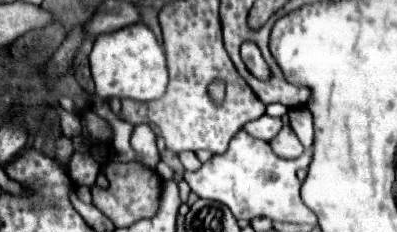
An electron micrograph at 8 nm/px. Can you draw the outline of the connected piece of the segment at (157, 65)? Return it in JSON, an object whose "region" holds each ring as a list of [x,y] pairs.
{"region":[[[129,24],[117,32],[101,34],[89,54],[91,76],[95,82],[95,92],[101,98],[131,98],[139,102],[157,100],[167,88],[167,64],[165,52],[157,44],[153,32],[145,24]]]}

